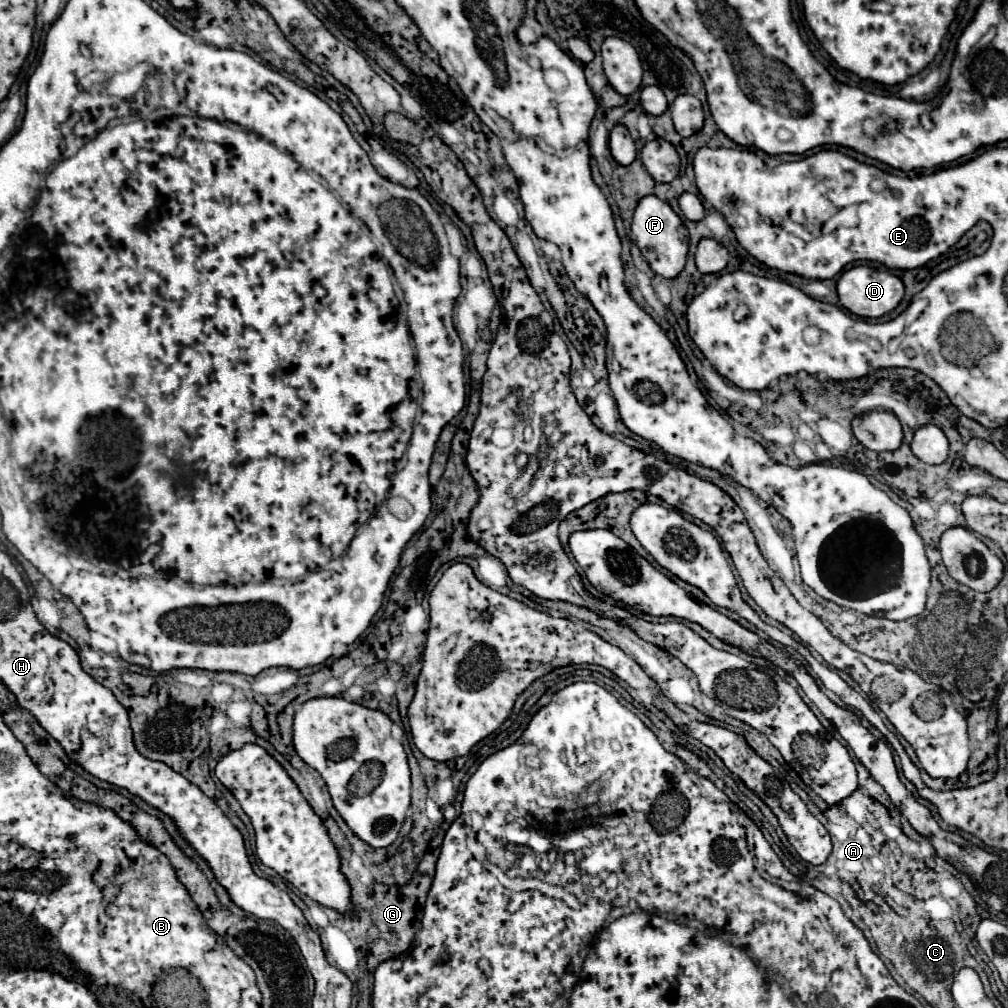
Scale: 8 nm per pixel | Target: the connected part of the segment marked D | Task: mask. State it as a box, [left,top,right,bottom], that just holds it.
[836,265,904,317]

